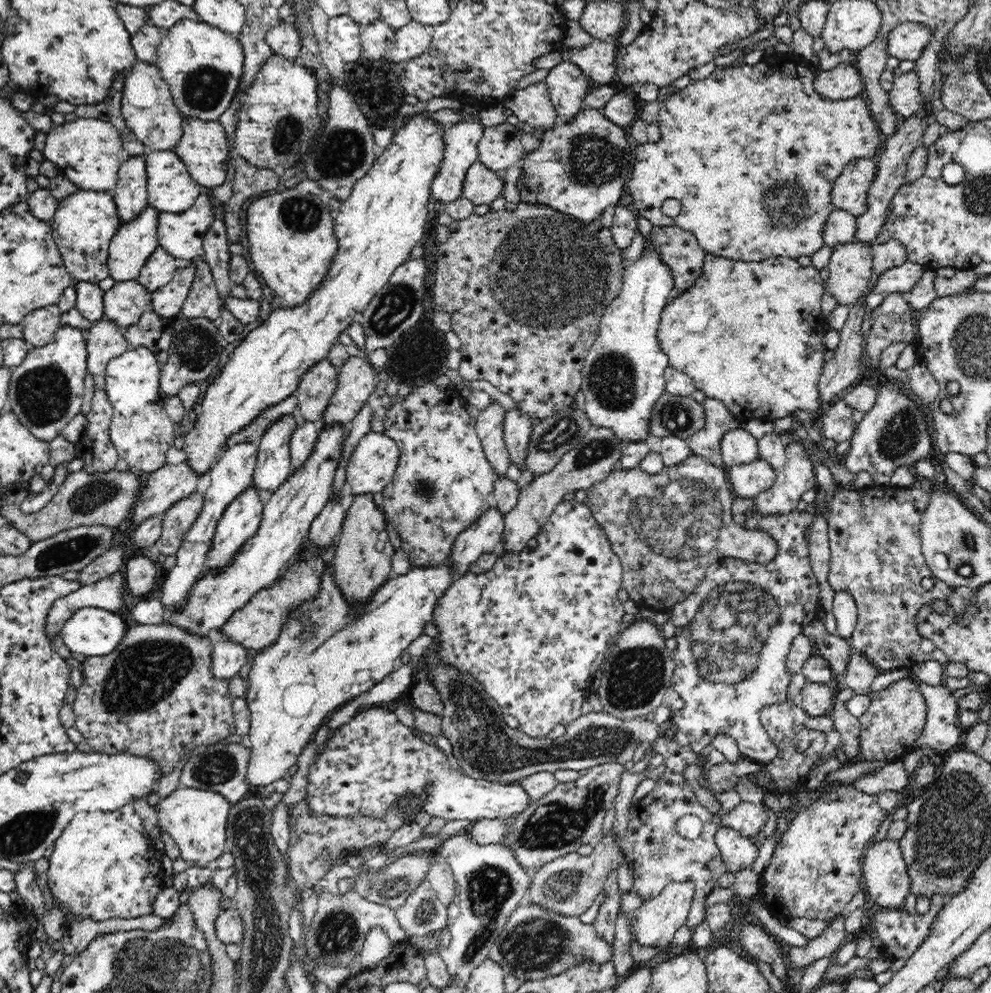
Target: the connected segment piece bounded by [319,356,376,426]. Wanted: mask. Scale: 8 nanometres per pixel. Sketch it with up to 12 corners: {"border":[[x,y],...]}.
{"border":[[350,356],[319,425],[350,425],[375,388],[373,366]]}

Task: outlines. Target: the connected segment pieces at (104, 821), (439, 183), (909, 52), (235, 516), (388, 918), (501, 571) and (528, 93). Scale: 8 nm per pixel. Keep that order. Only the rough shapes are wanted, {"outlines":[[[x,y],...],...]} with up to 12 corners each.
{"outlines":[[[130,802],[76,814],[48,853],[68,917],[151,914],[165,854]],[[465,120],[444,131],[444,161],[430,182],[442,205],[462,197],[479,161],[484,126]],[[902,23],[888,36],[888,54],[915,61],[936,44],[930,27]],[[248,487],[216,524],[206,572],[232,564],[256,534],[267,496]],[[320,891],[302,961],[356,966],[372,927],[410,939],[392,907]],[[584,502],[432,624],[520,731],[582,716],[623,569]],[[544,81],[512,93],[503,107],[548,131],[558,120]]]}

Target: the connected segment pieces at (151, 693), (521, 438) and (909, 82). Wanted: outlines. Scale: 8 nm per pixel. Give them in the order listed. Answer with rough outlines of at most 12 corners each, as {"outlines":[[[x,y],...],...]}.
{"outlines":[[[130,624],[87,657],[92,750],[170,774],[236,731],[214,638]],[[520,409],[504,414],[504,442],[513,463],[526,469],[532,418]],[[914,70],[895,78],[891,108],[914,116],[925,100]]]}

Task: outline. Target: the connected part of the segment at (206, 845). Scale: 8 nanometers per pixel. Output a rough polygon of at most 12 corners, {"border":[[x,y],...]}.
{"border":[[176,789],[157,804],[159,826],[189,866],[226,849],[231,803]]}

